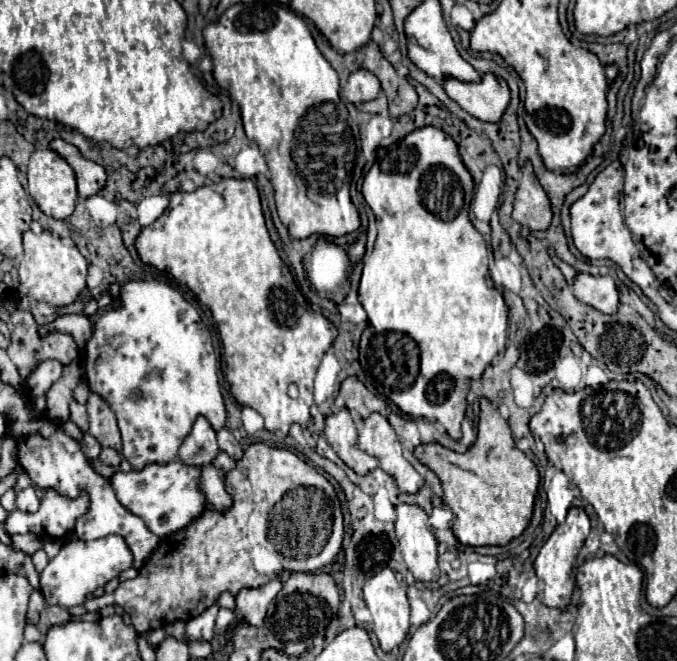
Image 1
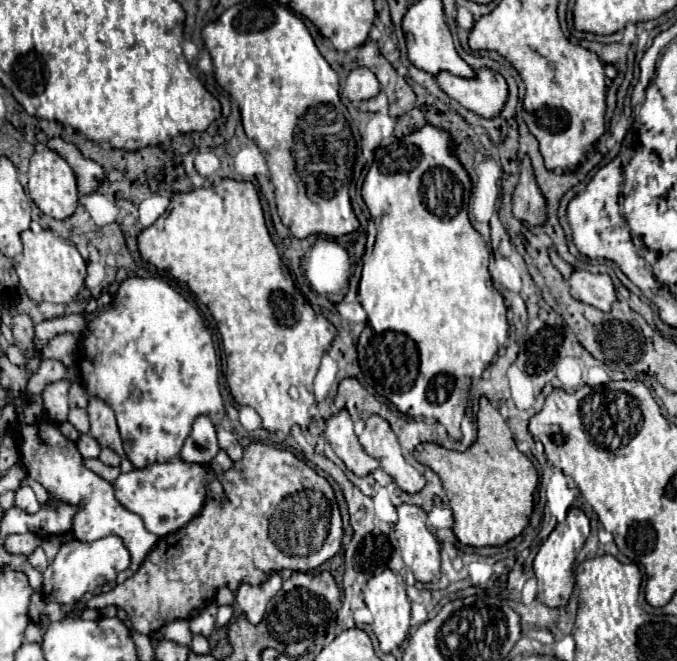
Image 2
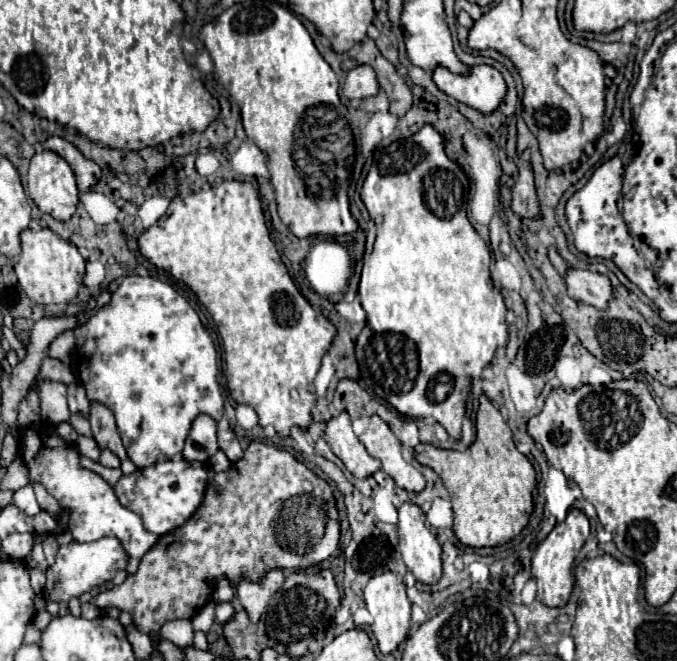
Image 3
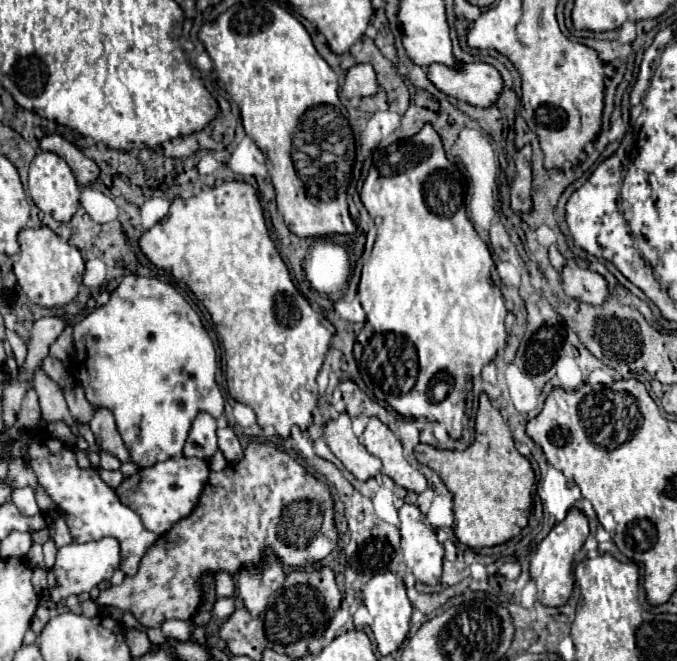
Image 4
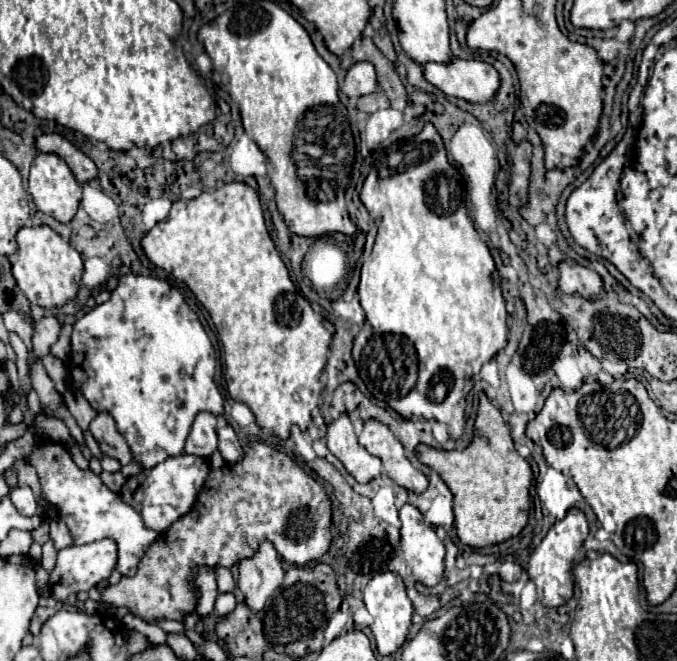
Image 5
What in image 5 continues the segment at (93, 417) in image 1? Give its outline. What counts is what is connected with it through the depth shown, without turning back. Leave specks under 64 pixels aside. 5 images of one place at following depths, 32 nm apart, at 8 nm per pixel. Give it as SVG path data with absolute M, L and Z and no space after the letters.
M98 412L96 418L90 422L90 430L92 430L96 442L100 444L102 454L120 460L120 464L132 462L130 448L128 448L124 436L114 428L114 418L108 412Z

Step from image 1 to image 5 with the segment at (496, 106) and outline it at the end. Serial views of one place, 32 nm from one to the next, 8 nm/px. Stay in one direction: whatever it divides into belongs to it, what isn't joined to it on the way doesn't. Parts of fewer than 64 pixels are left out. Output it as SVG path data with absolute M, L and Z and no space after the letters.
M454 58L452 64L432 62L424 66L424 76L446 96L474 104L490 102L500 88L500 76L494 66L476 60Z

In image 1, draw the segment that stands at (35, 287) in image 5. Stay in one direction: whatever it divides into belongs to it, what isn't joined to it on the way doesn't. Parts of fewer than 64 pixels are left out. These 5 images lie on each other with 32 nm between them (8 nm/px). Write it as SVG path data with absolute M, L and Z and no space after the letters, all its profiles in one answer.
M32 230L24 232L24 260L18 266L18 274L20 284L28 290L30 298L38 302L46 300L52 306L68 306L86 288L86 270L88 262L74 244L64 244L46 230L40 234L34 234Z

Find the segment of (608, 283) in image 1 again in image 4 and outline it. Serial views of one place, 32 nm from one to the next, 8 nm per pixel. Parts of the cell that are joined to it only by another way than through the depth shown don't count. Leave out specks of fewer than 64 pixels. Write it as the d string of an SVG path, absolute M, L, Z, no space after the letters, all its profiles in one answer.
M566 264L562 272L562 284L564 292L572 298L578 298L582 302L602 306L606 298L610 296L608 282L604 276L592 270L578 268L576 264Z

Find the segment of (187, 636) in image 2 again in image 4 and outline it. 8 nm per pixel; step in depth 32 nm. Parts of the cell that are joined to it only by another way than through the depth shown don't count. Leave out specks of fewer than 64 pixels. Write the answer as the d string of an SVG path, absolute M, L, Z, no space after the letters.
M166 620L161 626L166 638L179 641L191 641L193 626L189 620Z

